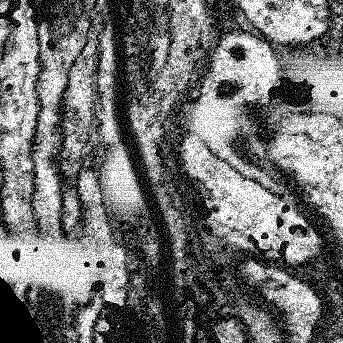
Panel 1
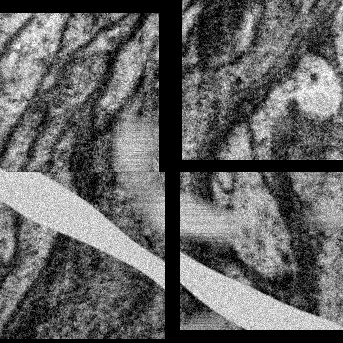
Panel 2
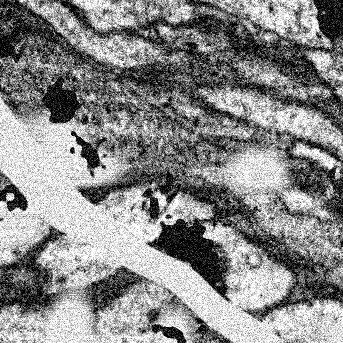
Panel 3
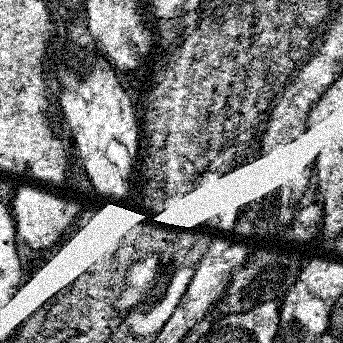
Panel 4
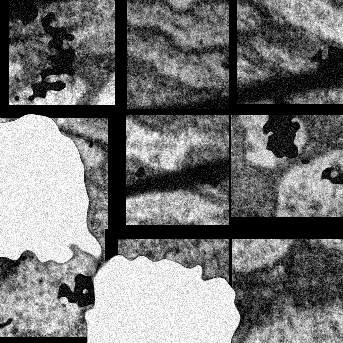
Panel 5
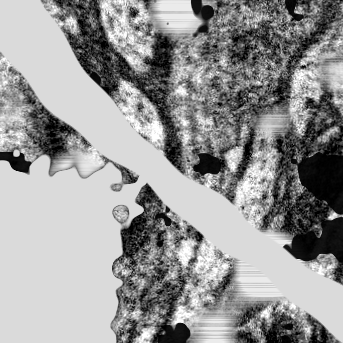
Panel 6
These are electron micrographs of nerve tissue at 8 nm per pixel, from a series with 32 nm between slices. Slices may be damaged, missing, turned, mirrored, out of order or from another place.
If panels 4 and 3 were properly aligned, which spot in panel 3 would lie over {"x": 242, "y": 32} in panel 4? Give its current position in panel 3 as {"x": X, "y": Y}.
{"x": 38, "y": 90}

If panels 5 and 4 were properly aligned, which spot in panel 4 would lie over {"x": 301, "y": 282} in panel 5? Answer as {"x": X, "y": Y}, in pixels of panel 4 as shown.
{"x": 68, "y": 58}

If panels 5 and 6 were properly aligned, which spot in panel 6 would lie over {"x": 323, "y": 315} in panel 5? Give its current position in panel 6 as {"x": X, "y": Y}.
{"x": 12, "y": 100}

